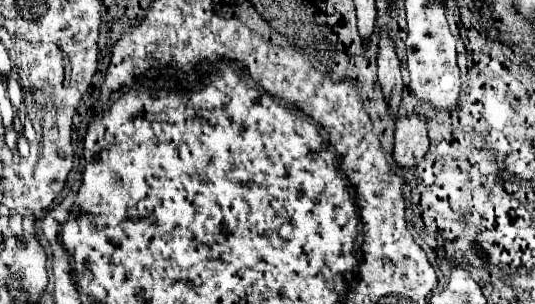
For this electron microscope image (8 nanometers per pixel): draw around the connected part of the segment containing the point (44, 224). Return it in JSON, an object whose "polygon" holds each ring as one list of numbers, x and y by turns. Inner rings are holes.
{"polygon":[[48,213,43,220,41,221,41,226,42,228,42,233,43,236,55,236,54,238,50,238,50,242,54,242,57,241,57,232,56,232,56,228,60,227,61,228,61,224,56,221,51,215,50,213]]}

